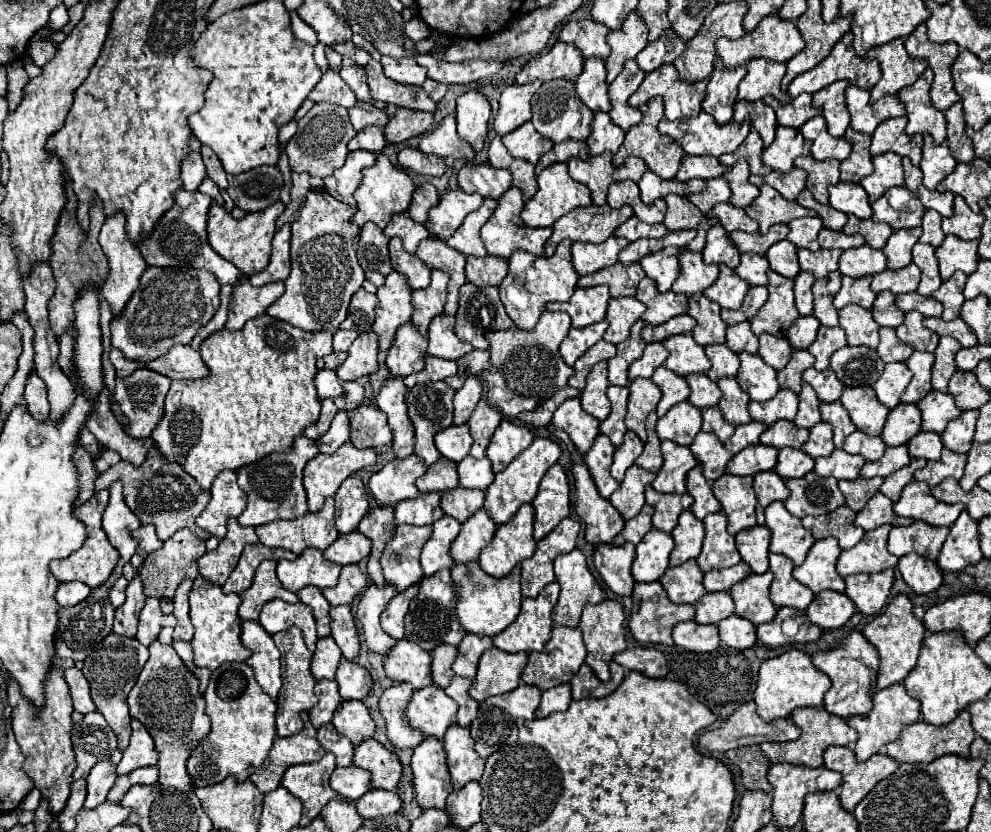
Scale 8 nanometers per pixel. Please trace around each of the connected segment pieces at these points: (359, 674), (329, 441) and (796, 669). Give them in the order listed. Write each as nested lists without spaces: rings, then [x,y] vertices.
[[[349,659],[339,661],[335,681],[339,683],[341,697],[347,701],[349,699],[365,699],[373,687],[371,673],[365,667],[361,667],[357,661],[349,661]]]
[[[337,411],[331,429],[325,435],[321,435],[315,443],[321,453],[335,453],[347,441],[349,441],[349,417],[345,411]]]
[[[789,649],[783,655],[761,663],[759,681],[755,689],[757,713],[765,721],[773,721],[773,719],[787,719],[791,711],[797,707],[821,707],[823,695],[829,687],[831,679],[825,673],[819,673],[819,669],[815,669],[809,655],[805,655],[799,649]]]

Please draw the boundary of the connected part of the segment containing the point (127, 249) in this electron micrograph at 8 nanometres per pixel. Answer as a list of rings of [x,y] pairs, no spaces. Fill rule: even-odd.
[[[115,213],[113,217],[107,217],[107,221],[105,221],[105,225],[101,227],[101,233],[99,233],[99,245],[103,247],[103,253],[107,255],[109,265],[111,265],[111,273],[109,273],[109,279],[105,281],[105,285],[101,289],[101,295],[109,301],[113,317],[119,317],[123,313],[127,301],[131,299],[133,291],[139,287],[139,277],[147,269],[147,263],[141,257],[139,249],[135,245],[131,245],[131,241],[127,239],[123,213]]]

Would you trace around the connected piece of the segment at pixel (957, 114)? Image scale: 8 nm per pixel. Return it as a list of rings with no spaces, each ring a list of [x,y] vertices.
[[[961,101],[951,105],[945,111],[945,117],[947,117],[947,145],[951,149],[951,155],[957,161],[969,163],[975,157],[975,153],[971,149],[971,139],[965,133],[965,119],[963,119]]]

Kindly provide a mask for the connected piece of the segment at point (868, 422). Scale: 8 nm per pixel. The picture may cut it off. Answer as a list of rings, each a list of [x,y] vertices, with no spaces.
[[[845,387],[841,403],[849,411],[851,421],[867,435],[881,435],[889,409],[879,403],[871,387]]]

